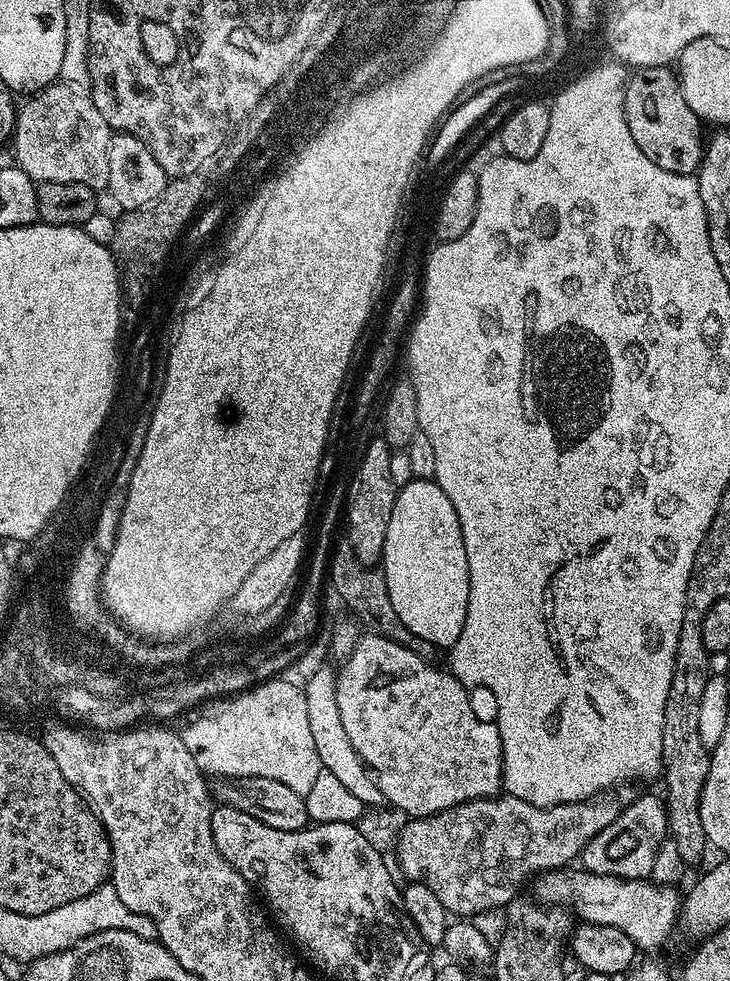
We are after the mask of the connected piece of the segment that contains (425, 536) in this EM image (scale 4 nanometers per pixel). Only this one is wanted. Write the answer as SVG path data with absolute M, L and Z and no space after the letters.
M413 478L398 488L394 510L390 514L390 526L386 526L382 571L390 603L398 613L398 618L402 618L406 630L410 630L410 634L418 634L418 638L426 638L426 642L434 642L437 650L451 649L452 644L458 642L458 634L462 634L462 626L466 622L470 574L466 566L466 546L462 542L458 514L454 514L454 504L436 485L435 479Z

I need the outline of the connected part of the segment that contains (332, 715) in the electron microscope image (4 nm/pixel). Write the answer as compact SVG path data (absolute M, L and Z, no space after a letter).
M328 662L323 663L303 687L311 735L313 735L323 769L334 775L334 778L339 779L342 786L350 794L357 795L358 800L362 801L365 806L374 808L377 807L374 805L382 804L384 799L379 786L375 782L375 777L365 768L360 756L352 747L350 738L346 735L346 730L343 729L342 718L339 717L336 694L336 677L338 674L335 667L332 668L330 664Z

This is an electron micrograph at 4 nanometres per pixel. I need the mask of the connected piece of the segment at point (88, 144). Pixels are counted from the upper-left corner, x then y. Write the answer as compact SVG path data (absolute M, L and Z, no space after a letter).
M57 82L29 95L16 114L15 163L35 182L82 182L97 190L108 187L110 161L106 158L114 134L84 88Z

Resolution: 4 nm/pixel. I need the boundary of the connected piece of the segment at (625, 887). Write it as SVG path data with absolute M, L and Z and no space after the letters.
M555 868L553 872L543 873L541 880L544 881L537 886L535 893L539 903L571 906L575 915L586 924L615 926L636 943L637 949L644 951L645 948L648 954L655 953L652 951L662 947L671 938L672 931L677 931L682 896L679 891L675 892L675 887L655 884L648 878L627 880L583 870L572 871Z

